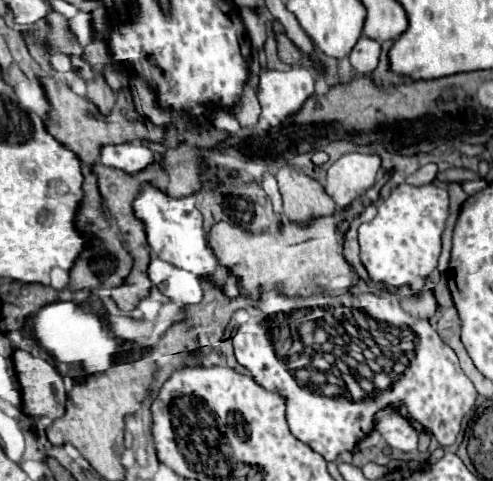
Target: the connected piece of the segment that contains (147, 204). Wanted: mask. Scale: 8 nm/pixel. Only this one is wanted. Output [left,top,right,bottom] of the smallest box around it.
[132,184,238,298]

